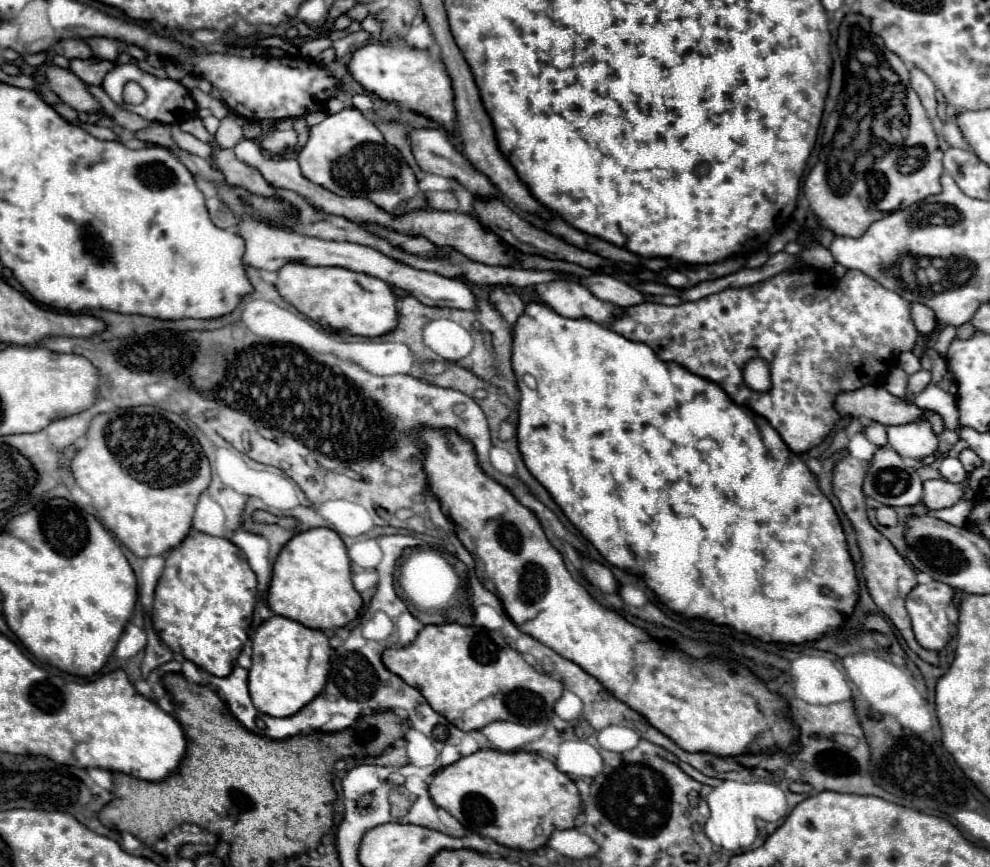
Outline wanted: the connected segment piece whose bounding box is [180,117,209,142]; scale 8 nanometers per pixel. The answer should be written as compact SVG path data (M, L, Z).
M198 117L190 118L189 120L181 123L180 128L184 132L197 136L197 138L199 138L199 140L203 140L203 142L207 142L207 140L209 140L209 134L207 134L207 130L205 130L202 120Z

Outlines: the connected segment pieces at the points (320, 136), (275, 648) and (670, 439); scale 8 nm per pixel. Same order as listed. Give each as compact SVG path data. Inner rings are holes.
M345 108L343 112L331 114L321 124L313 126L307 144L303 146L303 150L297 156L297 162L301 166L301 174L307 180L311 180L311 182L315 182L315 184L331 190L333 194L339 194L339 196L361 196L361 198L367 198L375 206L379 206L383 212L387 212L387 214L391 214L395 218L411 214L415 210L429 210L427 196L419 188L417 176L413 174L411 166L403 160L401 152L395 146L387 144L385 138L381 136L381 132L375 128L375 124L369 122L355 108Z
M271 616L253 634L253 666L249 670L249 694L253 706L269 716L291 716L309 704L323 688L329 672L329 638L321 630L307 628L283 616Z
M539 302L527 304L525 314L515 324L513 370L521 390L517 442L525 466L547 488L569 522L589 542L593 542L599 554L609 564L641 576L647 588L669 610L685 618L705 618L711 624L731 626L733 630L745 632L761 642L781 644L813 642L825 636L827 628L841 628L843 618L853 614L855 602L859 600L859 582L849 554L847 538L833 504L821 492L817 478L811 474L807 464L785 446L777 430L773 430L763 418L757 418L757 414L751 410L745 410L745 406L729 402L727 394L719 386L705 382L705 378L697 378L693 372L675 362L661 362L653 350L641 342L629 342L627 338L621 338L619 334L613 334L613 330L587 318L563 318ZM525 374L535 376L537 390L525 386Z

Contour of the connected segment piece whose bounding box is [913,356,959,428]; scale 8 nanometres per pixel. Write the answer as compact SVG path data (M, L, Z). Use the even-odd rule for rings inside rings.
M941 356L933 362L931 374L933 374L931 384L929 384L925 390L921 390L919 394L915 394L915 396L913 396L913 402L915 402L917 406L921 406L921 408L939 412L939 414L943 416L947 428L957 428L957 426L959 426L959 414L957 414L955 398L939 388L939 382L941 382L941 378L943 378L943 374L945 374L945 360L943 360Z

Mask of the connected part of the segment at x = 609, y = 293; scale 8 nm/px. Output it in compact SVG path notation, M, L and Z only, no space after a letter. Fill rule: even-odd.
M611 274L579 276L579 284L585 286L599 300L615 304L615 306L635 306L637 302L643 302L641 292L637 292L627 282L621 282L619 278Z

